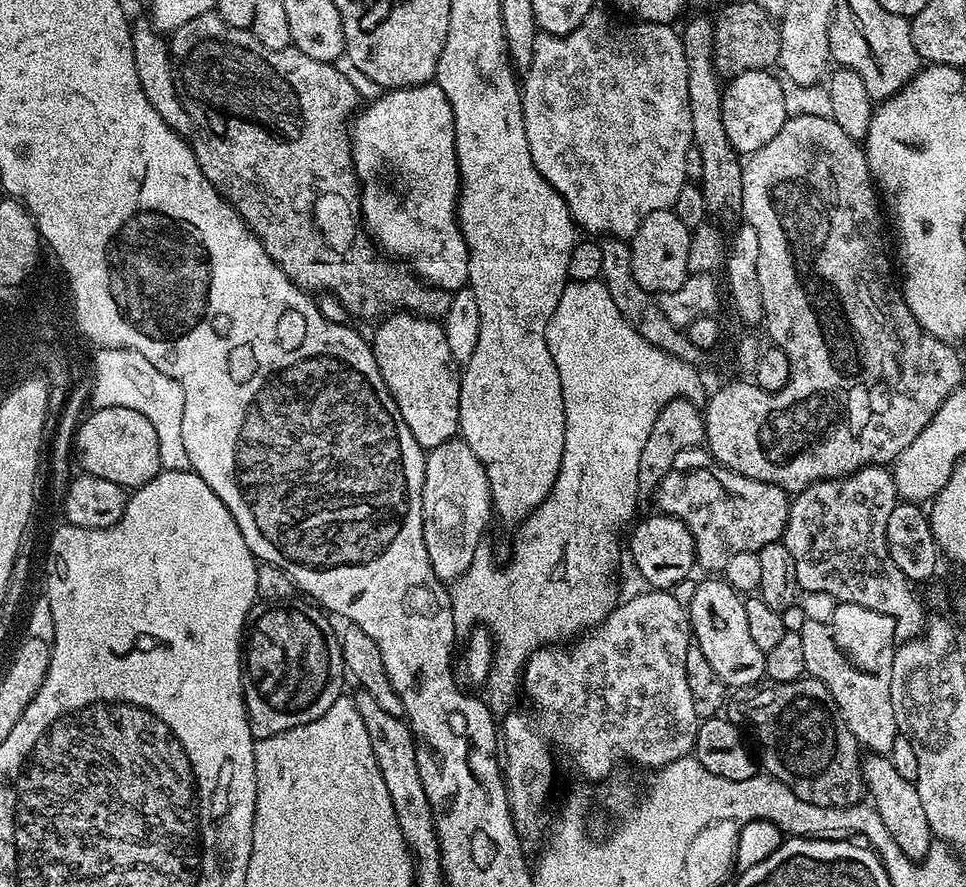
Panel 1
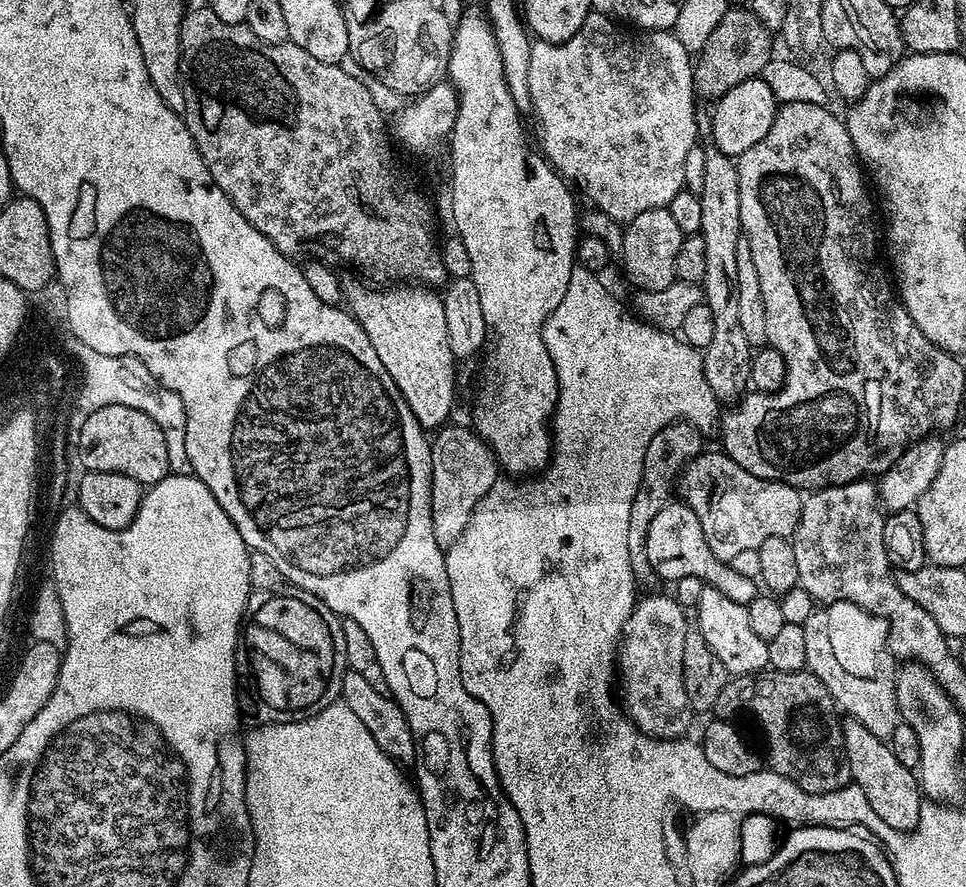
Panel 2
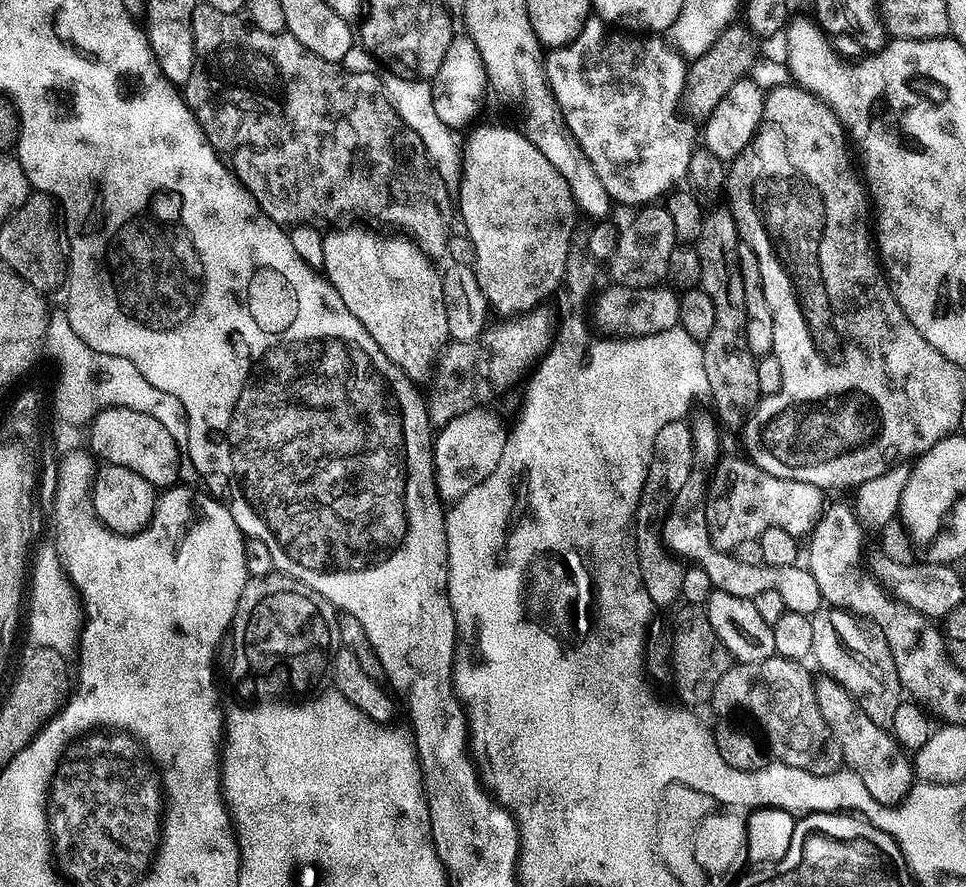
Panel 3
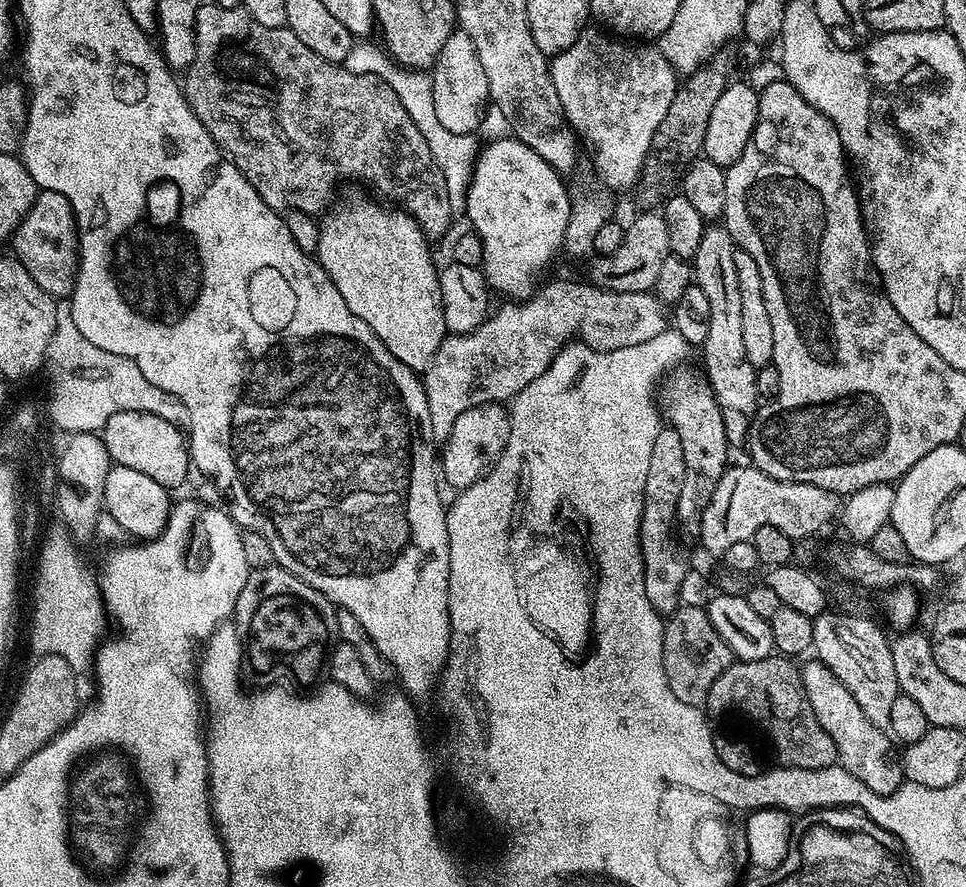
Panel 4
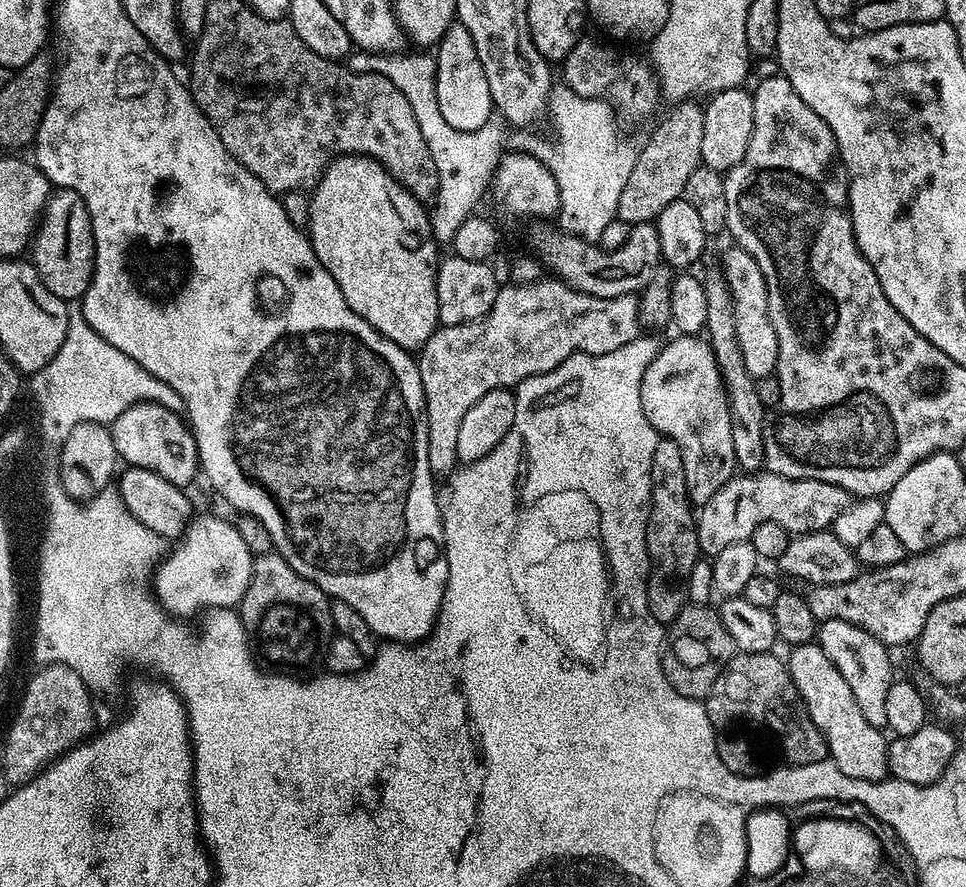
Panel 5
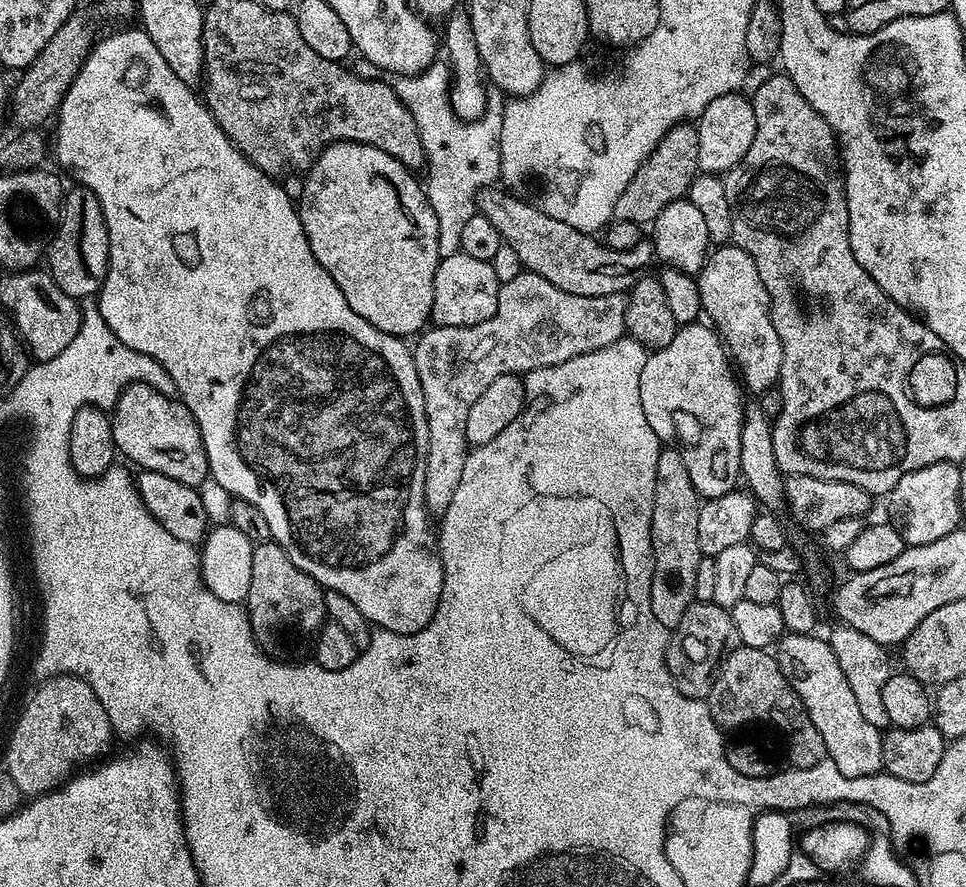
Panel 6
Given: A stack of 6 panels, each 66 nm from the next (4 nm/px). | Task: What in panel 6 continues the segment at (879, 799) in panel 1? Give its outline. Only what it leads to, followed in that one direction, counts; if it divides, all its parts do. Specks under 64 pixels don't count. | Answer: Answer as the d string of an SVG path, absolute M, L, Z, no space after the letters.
M788 632L778 641L778 659L782 674L794 686L798 698L806 706L806 714L810 714L810 722L814 722L818 734L822 734L822 742L826 742L828 759L846 774L846 778L864 779L875 776L884 767L883 742L881 729L870 726L866 717L858 710L858 701L850 690L850 682L846 682L846 674L842 674L842 666L838 666L838 658L834 658L834 650L827 642L816 634L798 634Z

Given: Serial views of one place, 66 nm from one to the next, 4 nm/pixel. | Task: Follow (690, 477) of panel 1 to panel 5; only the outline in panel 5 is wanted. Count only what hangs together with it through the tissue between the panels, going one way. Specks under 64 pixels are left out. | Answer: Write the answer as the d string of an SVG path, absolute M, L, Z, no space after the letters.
M767 470L759 474L736 474L699 509L696 533L700 551L711 558L733 542L751 540L762 522L778 522L789 534L811 534L831 529L834 518L850 503L850 493L842 486L817 480L791 480Z

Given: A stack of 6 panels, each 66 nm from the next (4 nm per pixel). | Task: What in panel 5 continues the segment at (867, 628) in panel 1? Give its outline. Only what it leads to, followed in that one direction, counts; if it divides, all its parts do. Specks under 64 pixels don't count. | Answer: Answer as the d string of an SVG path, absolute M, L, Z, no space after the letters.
M841 620L823 621L818 628L818 643L826 658L838 666L838 674L846 678L846 683L854 693L854 702L858 702L858 710L862 710L866 722L878 729L887 729L886 694L890 691L894 673L886 645L856 624Z

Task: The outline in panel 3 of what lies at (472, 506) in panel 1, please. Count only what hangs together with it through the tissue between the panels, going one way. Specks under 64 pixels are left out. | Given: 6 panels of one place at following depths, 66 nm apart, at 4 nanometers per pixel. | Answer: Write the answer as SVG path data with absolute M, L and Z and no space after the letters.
M484 406L471 408L466 414L458 414L458 418L443 425L435 433L432 466L436 469L436 490L441 501L459 501L470 490L474 490L474 486L478 486L480 482L490 478L490 474L494 474L494 466L498 466L498 458L502 458L502 450L509 440L509 435L504 433L503 422L494 413L487 412L488 410Z

